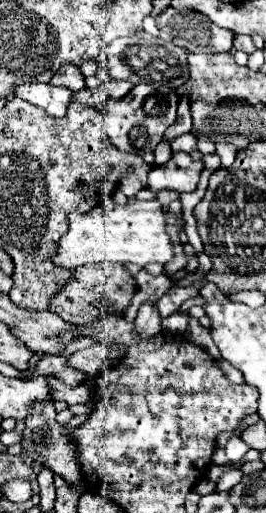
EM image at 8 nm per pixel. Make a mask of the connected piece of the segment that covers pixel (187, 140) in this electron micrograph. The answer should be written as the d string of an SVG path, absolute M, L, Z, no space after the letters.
M185 133L185 135L177 137L177 139L173 139L171 147L173 147L173 153L175 153L175 151L185 151L185 153L189 153L191 157L201 159L201 153L199 153L199 149L197 149L197 137L195 137L193 133Z

